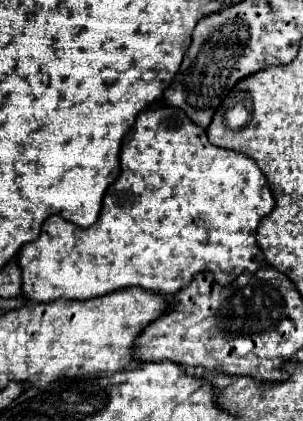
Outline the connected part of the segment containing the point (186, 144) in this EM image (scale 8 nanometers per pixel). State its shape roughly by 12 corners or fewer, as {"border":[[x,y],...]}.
{"border":[[159,103],[99,221],[45,219],[23,295],[175,295],[263,265],[257,163]]}

